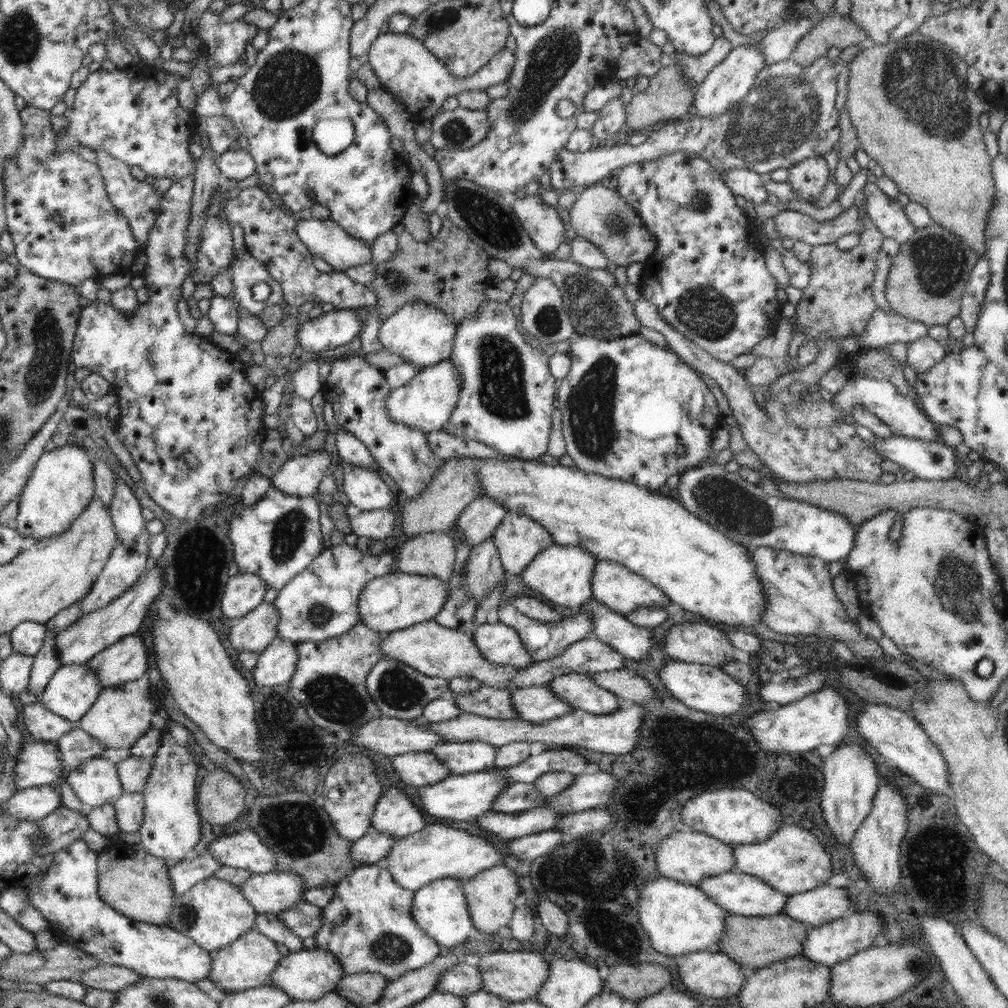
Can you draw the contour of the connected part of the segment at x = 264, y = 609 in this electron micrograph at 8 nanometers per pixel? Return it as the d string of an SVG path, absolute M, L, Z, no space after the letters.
M263 601L246 616L241 616L233 622L230 632L232 648L262 652L279 637L279 621L278 609L274 604Z

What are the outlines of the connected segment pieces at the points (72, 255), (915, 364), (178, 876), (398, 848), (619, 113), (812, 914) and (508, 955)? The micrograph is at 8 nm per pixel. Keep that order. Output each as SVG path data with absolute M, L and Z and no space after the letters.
M26 106L19 113L24 125L23 148L16 157L2 162L2 182L6 190L6 230L10 231L14 241L14 256L34 274L70 284L74 288L80 287L86 278L102 282L110 274L133 274L130 268L142 250L126 217L108 198L99 166L83 160L78 152L59 154L57 133L50 122L50 111Z
M926 335L907 345L908 366L914 372L921 373L931 370L945 358L945 343L934 340Z
M212 851L196 857L188 857L175 866L168 868L168 875L174 881L174 894L181 895L188 892L194 884L211 877L216 870L222 867L222 861L214 859Z
M428 823L422 830L399 838L386 854L388 871L398 885L416 891L435 880L452 877L468 879L479 872L504 863L504 854L486 838L456 829L447 823Z
M618 95L618 97L610 99L604 107L597 111L598 117L590 131L598 137L602 143L609 143L625 132L626 106L624 106L620 97L621 95Z
M824 884L806 892L788 895L782 912L810 927L816 927L839 919L850 909L846 890Z
M535 949L488 952L488 954L476 958L474 961L482 972L483 988L481 991L504 998L510 1003L536 997L541 992L543 985L549 980L551 972L550 961Z

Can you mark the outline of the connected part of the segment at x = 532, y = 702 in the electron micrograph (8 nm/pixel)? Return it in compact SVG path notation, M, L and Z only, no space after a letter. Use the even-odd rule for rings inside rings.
M548 683L537 687L514 688L510 697L517 718L532 723L543 723L574 711L574 707Z

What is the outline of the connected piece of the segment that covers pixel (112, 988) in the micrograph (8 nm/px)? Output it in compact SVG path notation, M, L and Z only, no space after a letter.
M104 964L85 970L79 982L87 988L118 993L123 988L140 983L144 978L135 970Z

